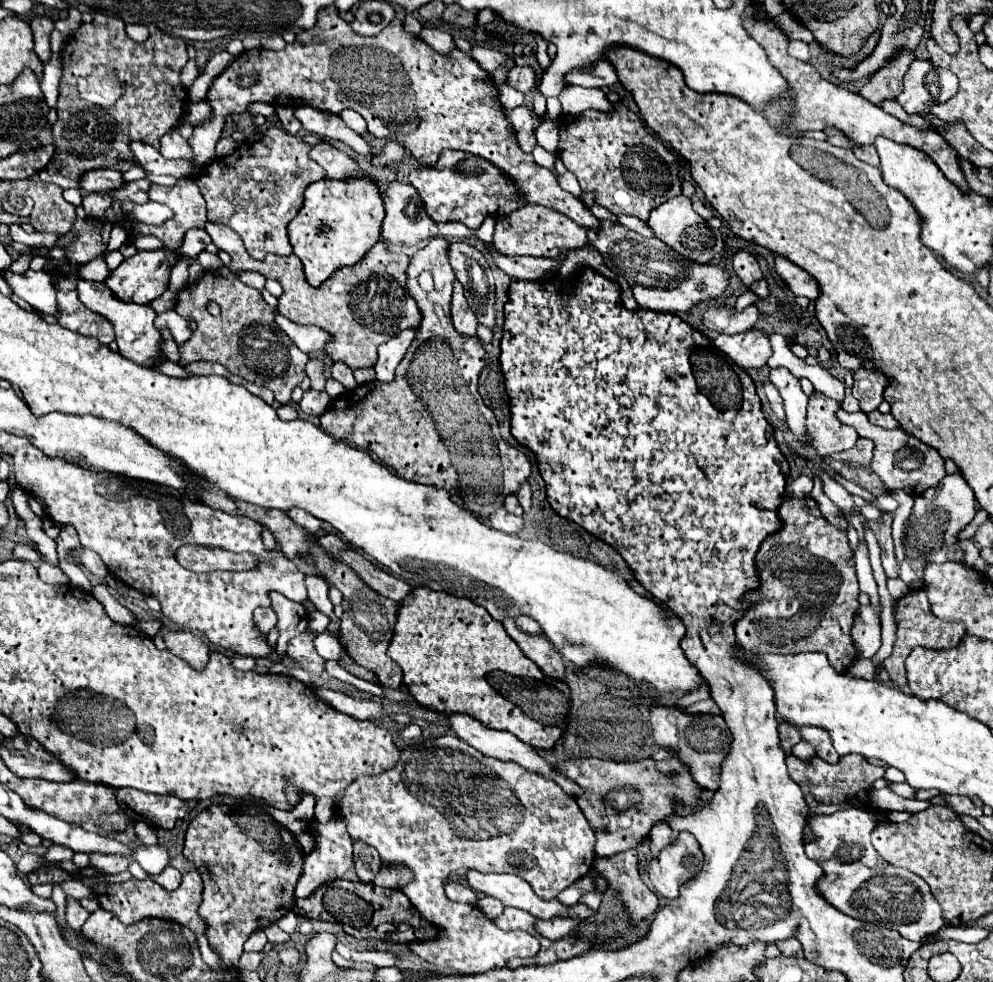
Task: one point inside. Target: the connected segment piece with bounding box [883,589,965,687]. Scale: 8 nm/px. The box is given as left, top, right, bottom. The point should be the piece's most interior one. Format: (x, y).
(916, 625)

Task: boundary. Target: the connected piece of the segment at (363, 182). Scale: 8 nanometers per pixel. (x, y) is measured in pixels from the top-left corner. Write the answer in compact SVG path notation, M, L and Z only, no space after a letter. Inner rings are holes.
M321 179L305 191L305 203L299 215L287 225L293 253L303 263L303 273L309 285L319 287L337 269L355 265L381 239L381 221L385 217L383 199L377 185L367 179Z

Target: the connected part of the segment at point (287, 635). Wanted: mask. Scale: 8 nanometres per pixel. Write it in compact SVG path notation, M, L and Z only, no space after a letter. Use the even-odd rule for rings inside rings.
M269 593L271 597L271 607L277 613L279 621L279 641L277 641L277 655L283 657L287 651L287 643L301 633L303 629L307 629L307 611L301 603L289 601L285 596L275 596L279 593Z

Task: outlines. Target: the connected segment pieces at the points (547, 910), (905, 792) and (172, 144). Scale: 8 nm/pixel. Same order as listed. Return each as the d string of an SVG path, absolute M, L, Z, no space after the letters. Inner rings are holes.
M467 871L467 883L473 891L499 899L505 907L523 909L539 919L553 919L553 917L579 917L581 925L589 921L593 911L585 905L565 907L557 899L543 901L539 899L531 885L517 875L499 875L499 873L479 873Z
M887 781L887 783L888 787L896 794L904 797L911 797L911 799L915 799L916 791L908 783L893 783L889 781Z
M171 129L171 131L167 131L163 137L161 137L161 155L163 157L183 157L183 159L187 159L187 161L191 161L191 165L193 165L193 173L191 173L191 177L195 177L199 171L201 171L201 167L195 163L195 159L193 159L193 153L191 153L191 145L187 143L187 139L183 139L175 129Z

